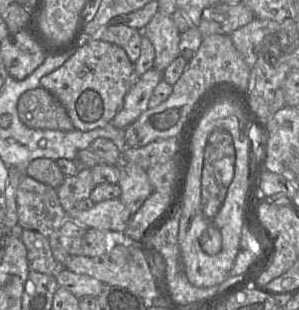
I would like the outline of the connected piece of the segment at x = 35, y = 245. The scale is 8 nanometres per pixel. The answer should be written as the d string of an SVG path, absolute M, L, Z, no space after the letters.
M23 229L21 239L27 250L27 261L30 270L56 276L61 268L65 268L61 267L54 259L49 239L41 233Z

